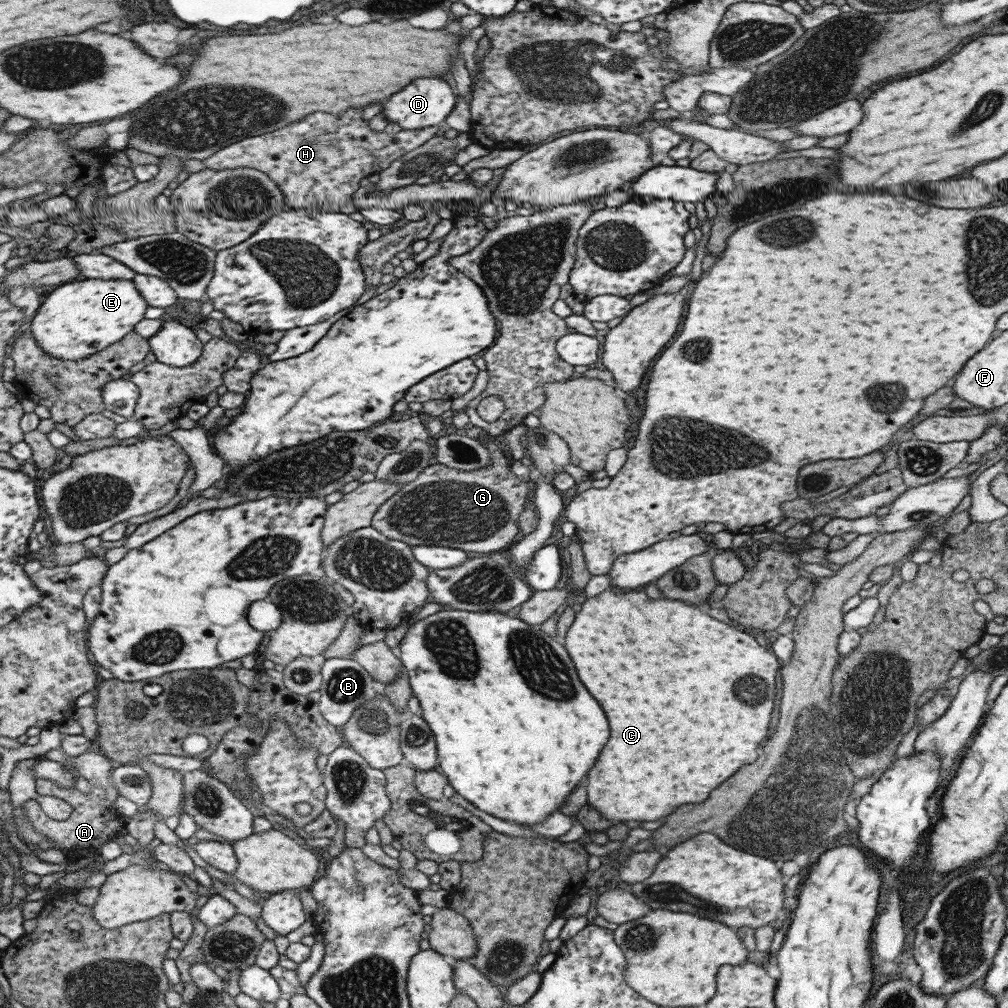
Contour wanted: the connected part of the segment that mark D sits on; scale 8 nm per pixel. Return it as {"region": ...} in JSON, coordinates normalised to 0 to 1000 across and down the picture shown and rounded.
{"region":[[[412,77],[398,91],[380,100],[378,112],[384,122],[393,121],[398,128],[416,128],[423,125],[438,126],[441,115],[451,107],[451,95],[447,85],[439,77]]]}

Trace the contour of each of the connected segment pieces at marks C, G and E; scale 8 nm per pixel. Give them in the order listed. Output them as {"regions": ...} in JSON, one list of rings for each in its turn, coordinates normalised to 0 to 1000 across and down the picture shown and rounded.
{"regions":[[[[605,583],[599,584],[594,589],[580,595],[576,605],[569,609],[569,614],[562,626],[560,632],[561,645],[564,653],[568,655],[568,661],[572,665],[574,675],[582,683],[582,687],[596,698],[602,714],[604,714],[604,734],[600,742],[596,744],[596,750],[592,750],[590,762],[584,764],[582,770],[582,796],[588,800],[599,813],[608,815],[648,815],[656,810],[662,810],[676,798],[688,798],[697,796],[701,788],[711,782],[717,774],[721,774],[727,766],[731,766],[735,760],[745,758],[751,752],[751,742],[761,732],[761,722],[765,716],[765,704],[767,704],[767,692],[769,692],[769,671],[774,665],[775,659],[767,650],[764,643],[753,641],[745,630],[737,629],[737,626],[727,625],[717,617],[707,615],[705,611],[693,607],[691,603],[678,599],[678,597],[664,597],[664,595],[646,595],[638,586],[621,585],[620,587],[608,587]]],[[[482,433],[475,438],[485,448],[485,461],[465,468],[445,464],[433,458],[424,462],[412,476],[398,481],[382,498],[376,501],[370,510],[367,521],[380,532],[388,536],[397,536],[406,542],[426,541],[453,544],[466,551],[499,547],[505,540],[512,537],[513,514],[515,508],[525,498],[523,477],[507,468],[506,461],[509,456],[507,447],[500,439],[484,438]]],[[[76,277],[48,287],[28,329],[45,353],[61,358],[83,357],[131,329],[145,305],[131,278]]]]}

